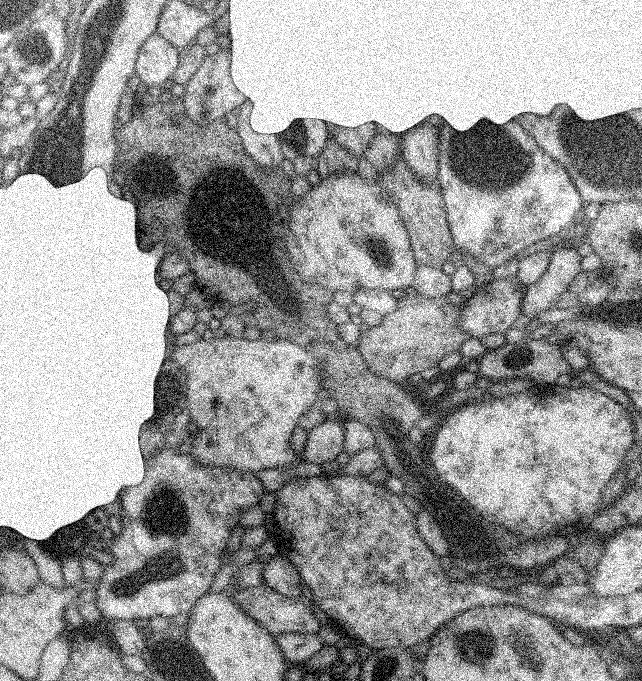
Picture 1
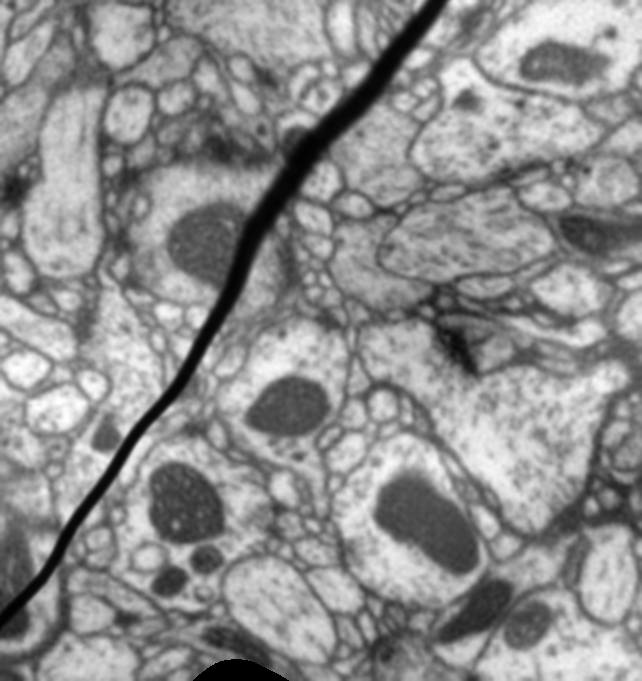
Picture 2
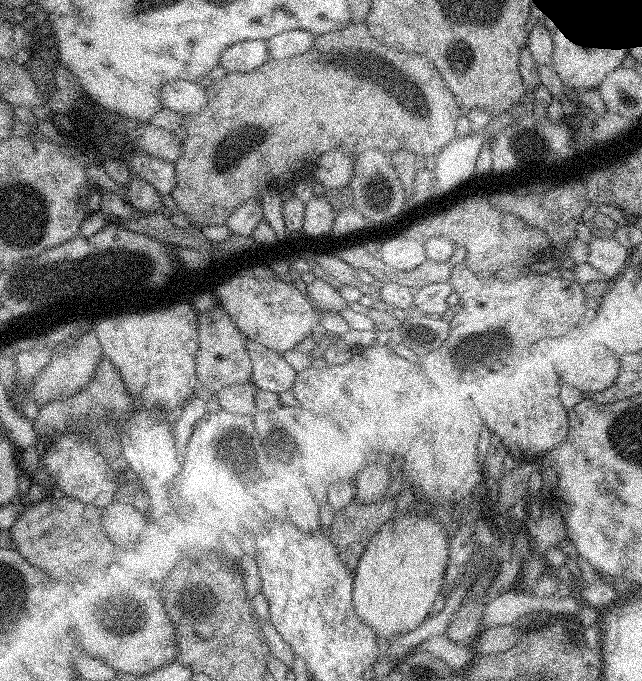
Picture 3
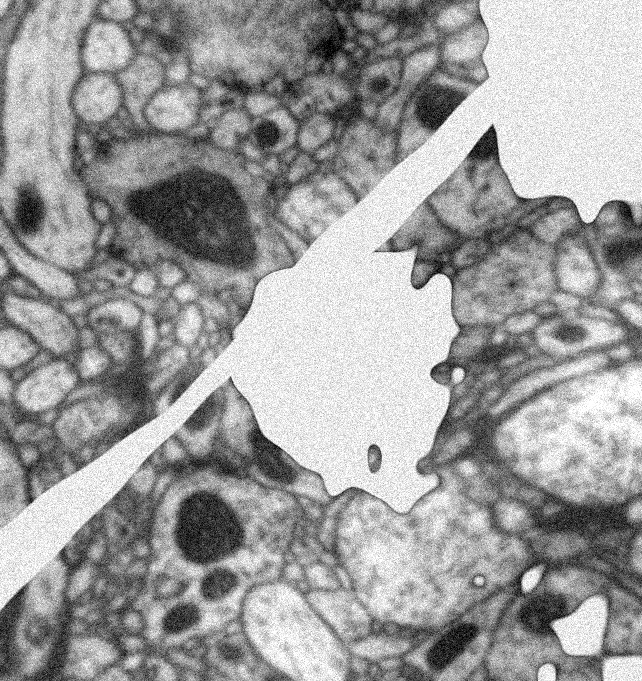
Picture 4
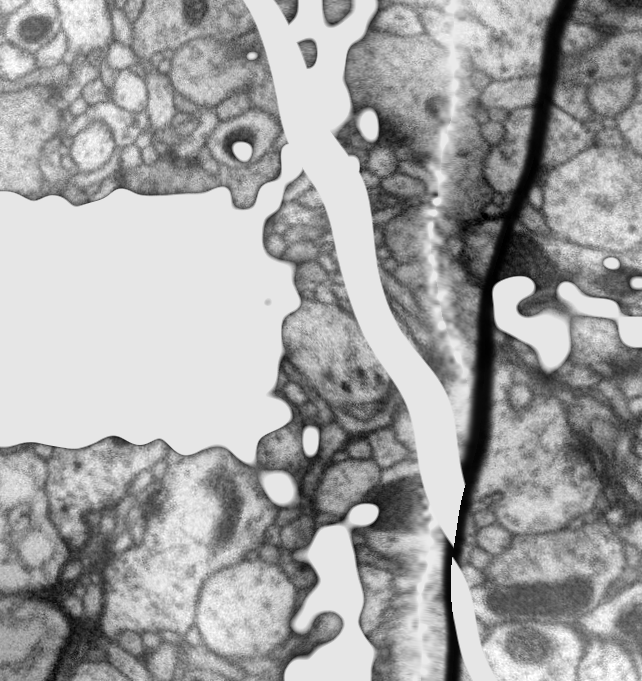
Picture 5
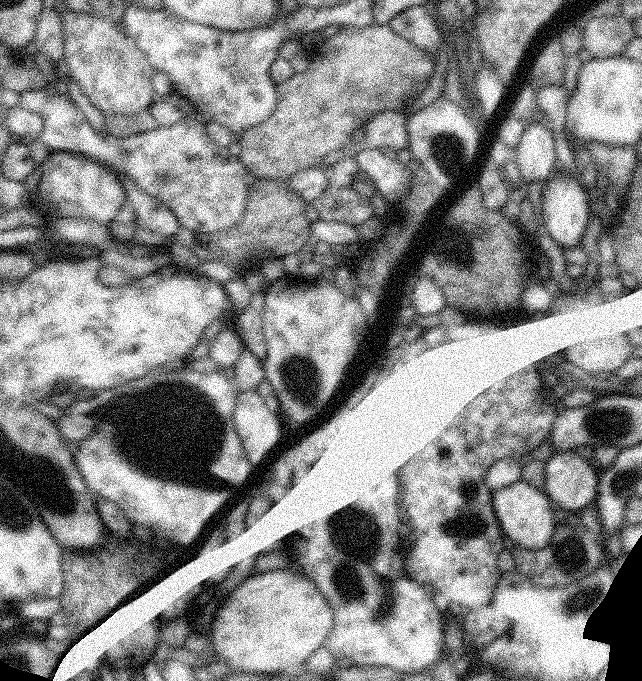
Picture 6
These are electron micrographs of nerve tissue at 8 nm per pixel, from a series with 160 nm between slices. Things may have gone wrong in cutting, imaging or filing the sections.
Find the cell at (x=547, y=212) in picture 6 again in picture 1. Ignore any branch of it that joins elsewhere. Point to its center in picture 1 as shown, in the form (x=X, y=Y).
(x=155, y=62)

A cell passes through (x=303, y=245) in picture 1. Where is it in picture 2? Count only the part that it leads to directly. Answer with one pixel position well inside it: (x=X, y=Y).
(x=319, y=180)

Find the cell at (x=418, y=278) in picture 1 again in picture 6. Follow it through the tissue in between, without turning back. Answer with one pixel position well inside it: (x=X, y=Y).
(x=309, y=185)

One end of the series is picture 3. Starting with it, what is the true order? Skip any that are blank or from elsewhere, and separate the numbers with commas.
3, 5, 6, 2, 4, 1

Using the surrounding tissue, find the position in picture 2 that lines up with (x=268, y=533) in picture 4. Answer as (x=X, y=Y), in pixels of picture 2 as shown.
(x=251, y=521)

